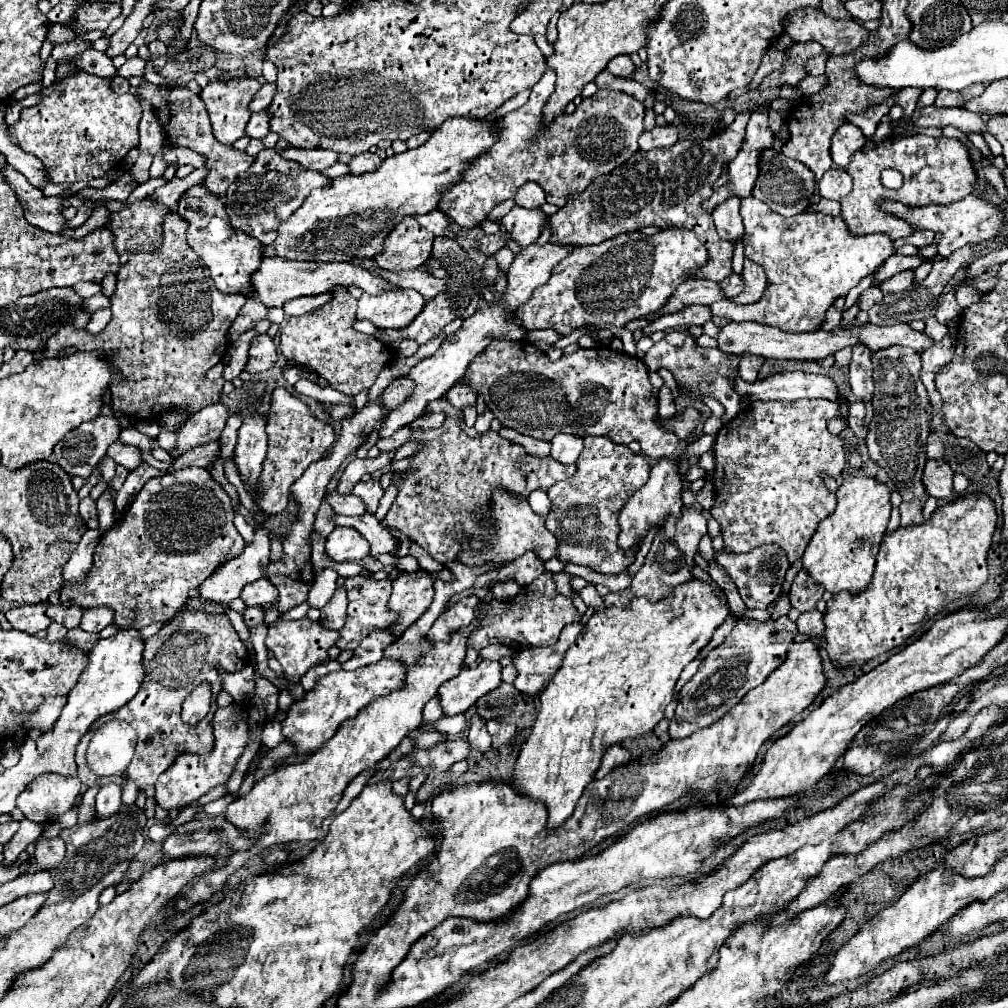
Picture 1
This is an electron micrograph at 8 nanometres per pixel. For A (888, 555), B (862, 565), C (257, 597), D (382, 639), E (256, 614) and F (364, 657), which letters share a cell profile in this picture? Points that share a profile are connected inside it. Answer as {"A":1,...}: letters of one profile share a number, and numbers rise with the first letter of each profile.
{"A":1,"B":2,"C":3,"D":4,"E":5,"F":4}

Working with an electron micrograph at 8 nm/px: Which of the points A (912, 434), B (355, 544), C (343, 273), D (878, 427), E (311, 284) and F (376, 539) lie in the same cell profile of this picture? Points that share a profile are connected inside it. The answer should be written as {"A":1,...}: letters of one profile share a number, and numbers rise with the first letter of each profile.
{"A":1,"B":2,"C":3,"D":1,"E":3,"F":4}

